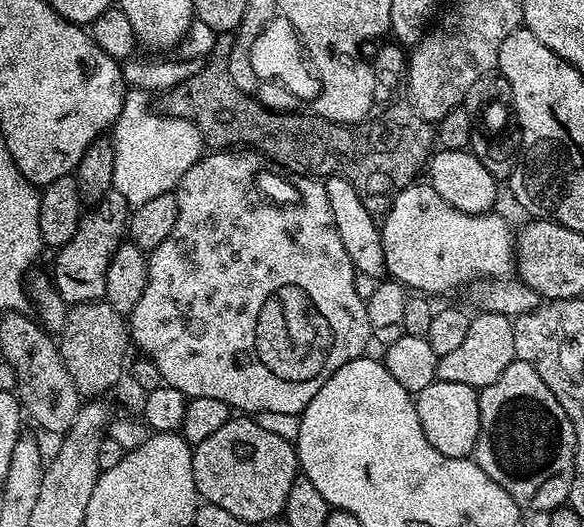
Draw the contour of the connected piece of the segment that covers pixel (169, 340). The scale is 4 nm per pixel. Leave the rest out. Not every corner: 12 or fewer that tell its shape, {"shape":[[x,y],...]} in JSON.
{"shape":[[213,150],[132,343],[186,398],[300,417],[366,355],[324,183]]}

